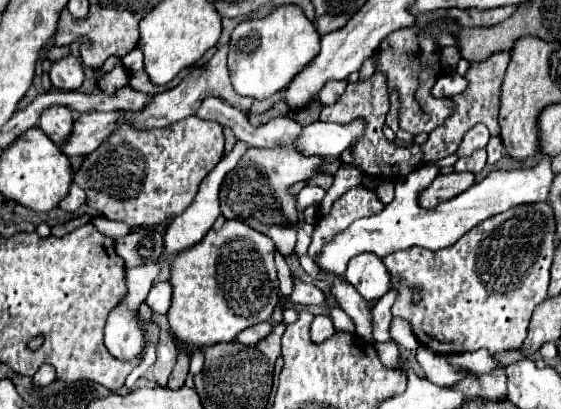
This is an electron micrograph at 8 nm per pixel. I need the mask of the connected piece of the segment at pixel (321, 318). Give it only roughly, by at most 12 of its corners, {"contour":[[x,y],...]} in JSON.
{"contour":[[316,315],[310,327],[312,341],[336,333],[328,315]]}

